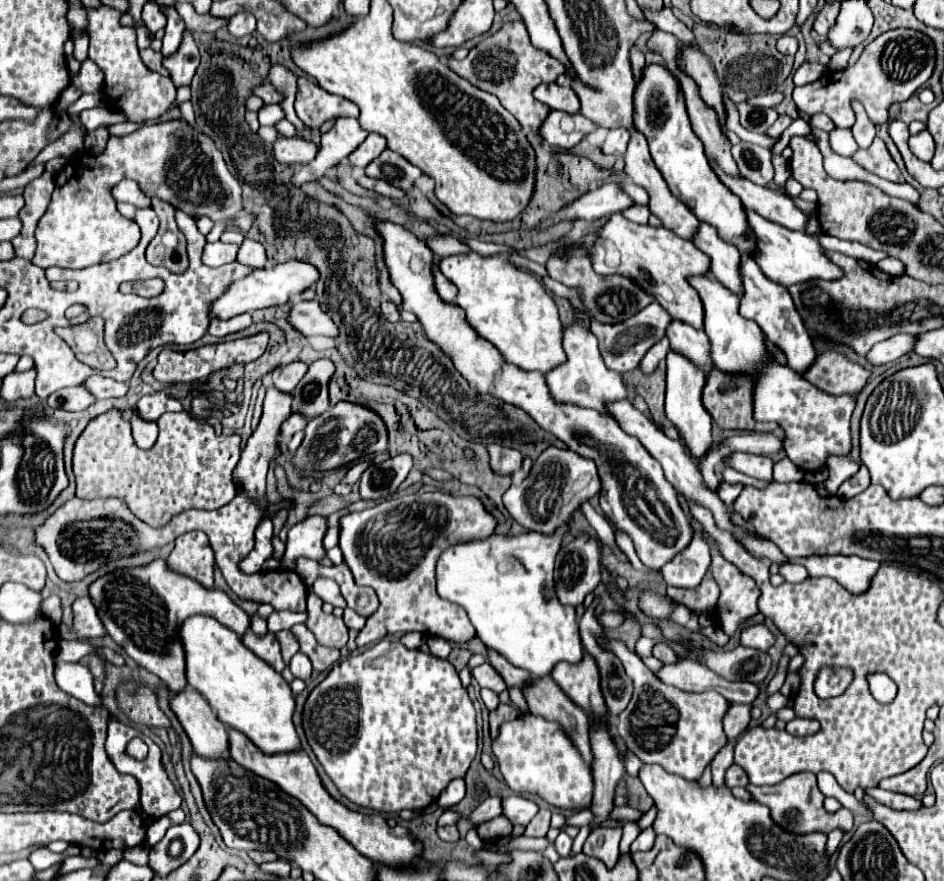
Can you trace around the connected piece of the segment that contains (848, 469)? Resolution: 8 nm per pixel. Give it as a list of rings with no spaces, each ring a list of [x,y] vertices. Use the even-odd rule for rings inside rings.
[[[830,456],[828,458],[828,472],[829,476],[826,481],[819,483],[818,494],[824,494],[824,496],[834,496],[838,486],[852,478],[856,472],[858,472],[860,465],[856,464],[854,460],[850,458],[842,458],[842,456]]]

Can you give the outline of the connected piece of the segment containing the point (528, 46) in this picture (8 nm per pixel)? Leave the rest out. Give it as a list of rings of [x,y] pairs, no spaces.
[[[520,20],[504,24],[496,34],[484,38],[468,52],[464,60],[456,60],[454,56],[450,56],[448,66],[480,90],[498,96],[502,106],[512,112],[524,128],[532,128],[534,132],[538,132],[538,126],[542,124],[550,108],[532,96],[532,88],[542,82],[554,82],[556,76],[564,72],[564,66],[558,60],[532,46],[526,26]]]

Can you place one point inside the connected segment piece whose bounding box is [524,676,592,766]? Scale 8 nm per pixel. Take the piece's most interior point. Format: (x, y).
(545, 699)

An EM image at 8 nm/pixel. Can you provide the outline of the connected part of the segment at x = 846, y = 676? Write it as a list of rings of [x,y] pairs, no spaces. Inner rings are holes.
[[[822,668],[816,678],[816,694],[820,698],[832,698],[846,690],[852,682],[852,672],[848,668]]]

